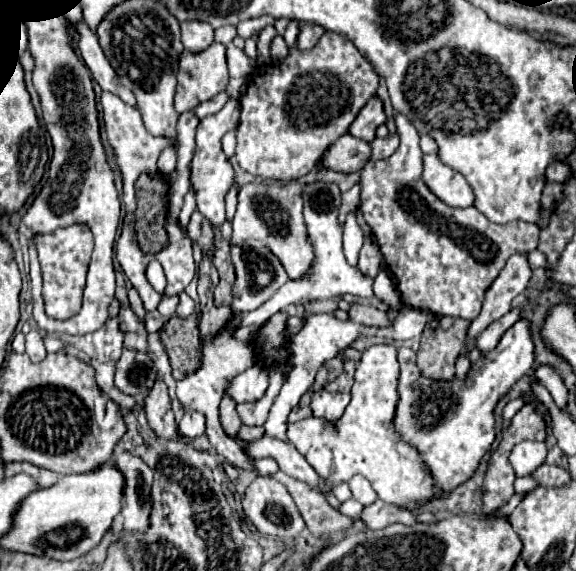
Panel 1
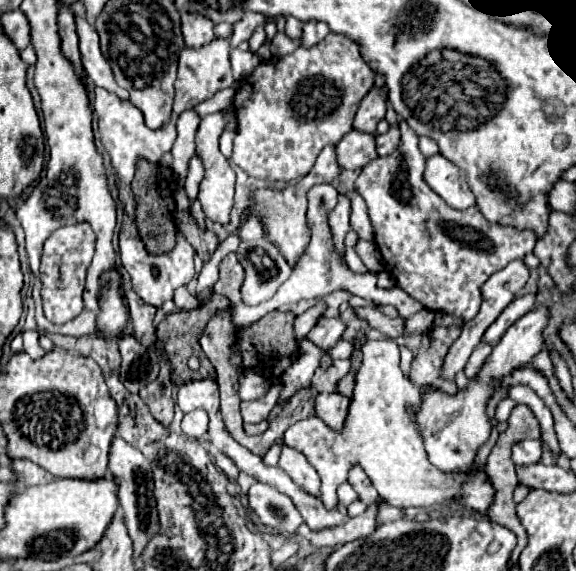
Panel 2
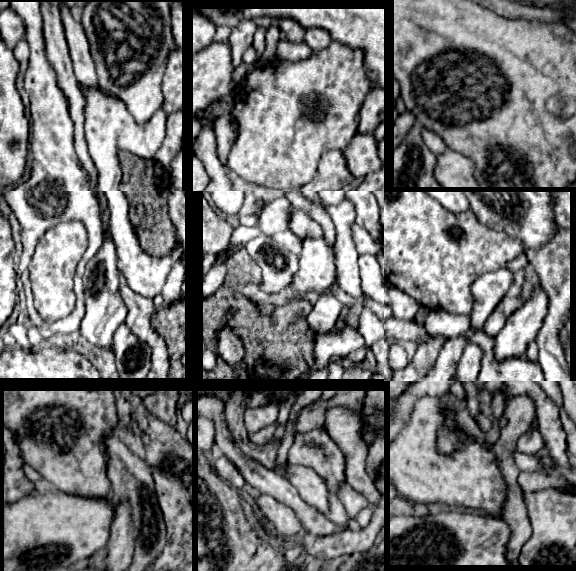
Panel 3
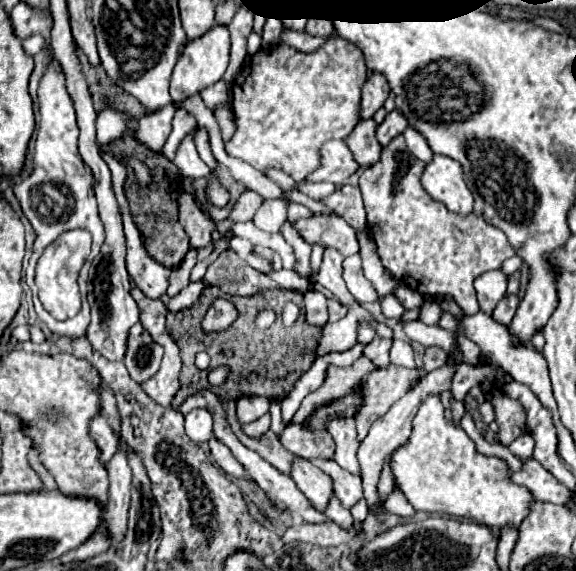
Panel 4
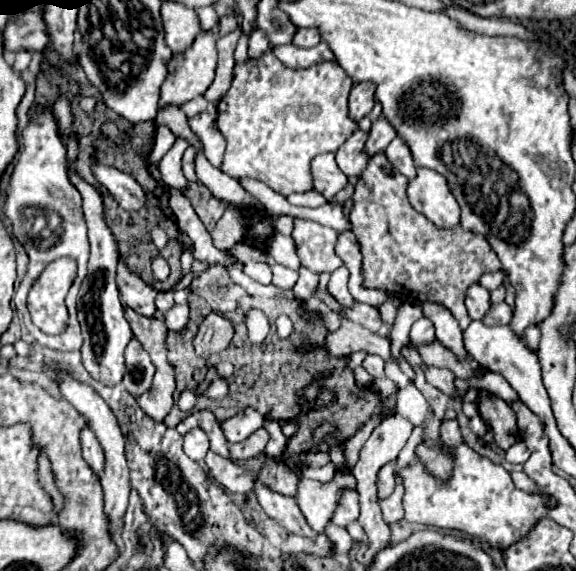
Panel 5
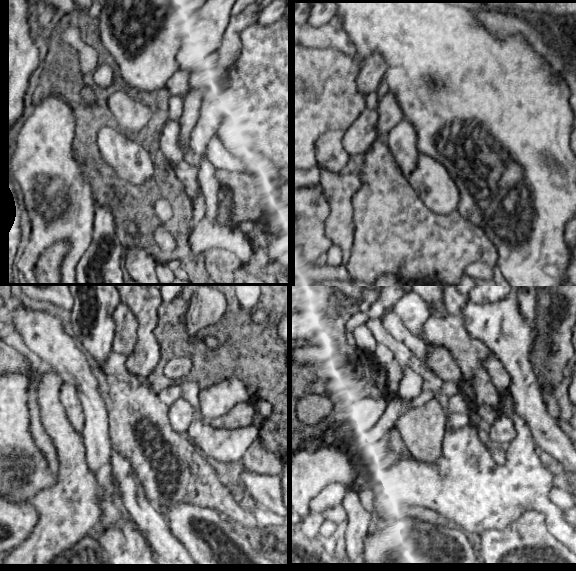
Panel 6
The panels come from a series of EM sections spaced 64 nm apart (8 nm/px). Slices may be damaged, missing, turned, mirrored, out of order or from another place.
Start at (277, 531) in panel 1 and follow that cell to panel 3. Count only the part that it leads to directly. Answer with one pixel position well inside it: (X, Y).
(281, 516)

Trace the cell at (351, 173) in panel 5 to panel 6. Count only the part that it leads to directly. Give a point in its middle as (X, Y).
(358, 137)

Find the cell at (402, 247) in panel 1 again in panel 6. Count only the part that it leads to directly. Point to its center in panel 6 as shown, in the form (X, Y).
(394, 233)

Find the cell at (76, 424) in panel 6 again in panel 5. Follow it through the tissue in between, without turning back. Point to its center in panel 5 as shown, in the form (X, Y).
(94, 453)

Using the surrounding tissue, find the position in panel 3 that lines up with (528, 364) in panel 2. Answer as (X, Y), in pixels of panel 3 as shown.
(521, 366)

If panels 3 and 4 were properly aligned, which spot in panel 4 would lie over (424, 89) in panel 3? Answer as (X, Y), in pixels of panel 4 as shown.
(414, 93)

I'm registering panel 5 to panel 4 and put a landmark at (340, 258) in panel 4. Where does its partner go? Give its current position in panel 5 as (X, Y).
(331, 273)

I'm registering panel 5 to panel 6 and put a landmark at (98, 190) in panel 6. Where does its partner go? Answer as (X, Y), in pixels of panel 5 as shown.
(92, 220)

